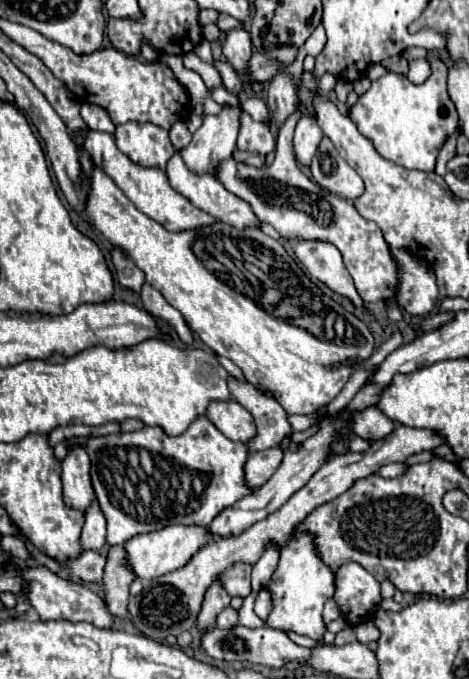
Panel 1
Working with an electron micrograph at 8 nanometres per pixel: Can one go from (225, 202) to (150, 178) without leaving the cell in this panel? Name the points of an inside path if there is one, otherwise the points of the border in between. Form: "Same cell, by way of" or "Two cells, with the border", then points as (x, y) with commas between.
Two cells, with the border (166, 171), (169, 183), (173, 189), (187, 197), (200, 210), (206, 211), (209, 215), (215, 217), (217, 221)

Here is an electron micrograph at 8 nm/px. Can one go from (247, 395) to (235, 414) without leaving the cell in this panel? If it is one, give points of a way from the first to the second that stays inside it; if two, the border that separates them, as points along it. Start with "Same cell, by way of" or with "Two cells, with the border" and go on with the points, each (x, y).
Two cells, with the border (234, 400), (238, 401), (251, 413), (257, 426), (257, 436), (247, 444)

